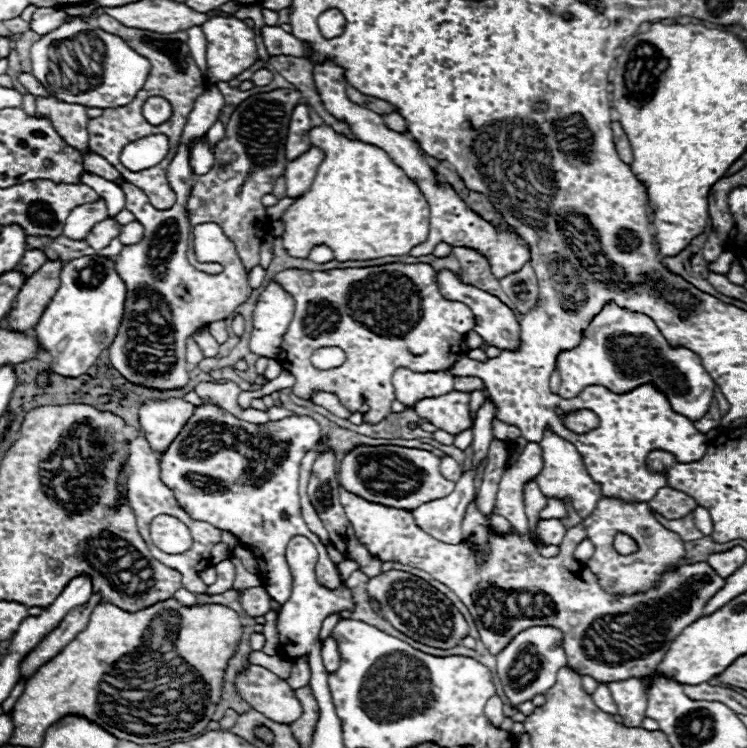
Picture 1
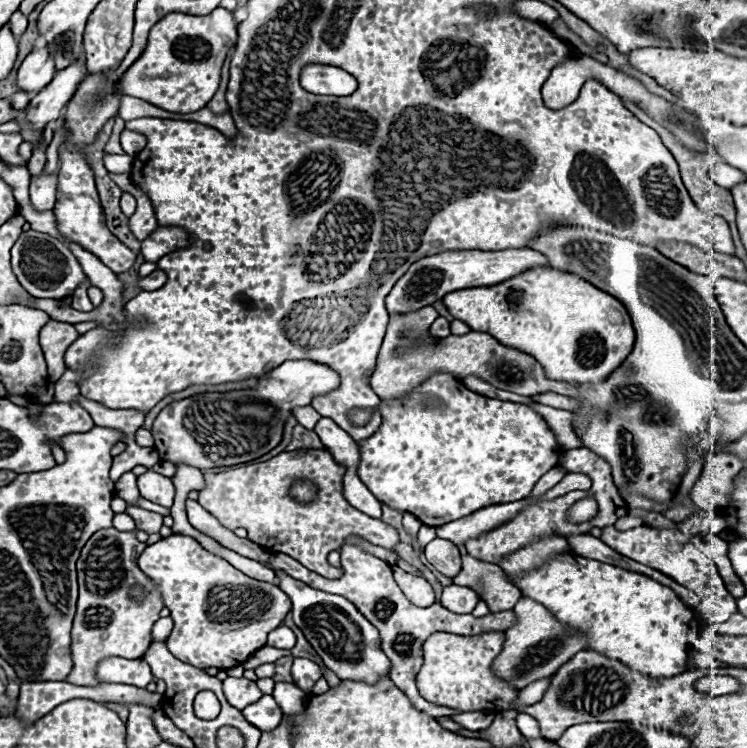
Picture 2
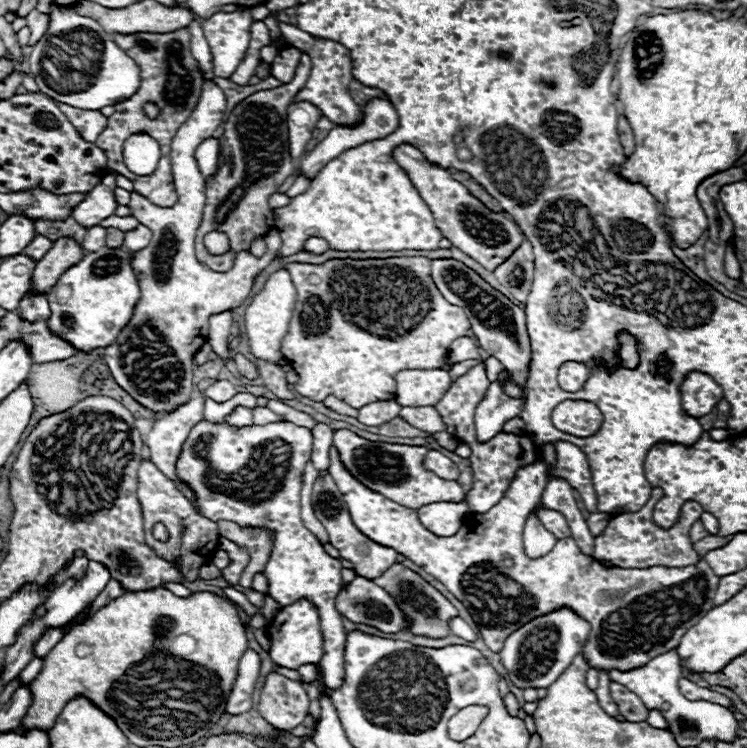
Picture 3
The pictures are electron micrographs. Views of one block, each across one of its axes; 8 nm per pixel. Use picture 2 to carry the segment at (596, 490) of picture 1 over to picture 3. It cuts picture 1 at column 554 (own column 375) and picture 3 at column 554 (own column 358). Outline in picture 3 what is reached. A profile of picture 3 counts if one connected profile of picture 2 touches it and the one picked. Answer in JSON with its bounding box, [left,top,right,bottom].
[548,442,598,512]

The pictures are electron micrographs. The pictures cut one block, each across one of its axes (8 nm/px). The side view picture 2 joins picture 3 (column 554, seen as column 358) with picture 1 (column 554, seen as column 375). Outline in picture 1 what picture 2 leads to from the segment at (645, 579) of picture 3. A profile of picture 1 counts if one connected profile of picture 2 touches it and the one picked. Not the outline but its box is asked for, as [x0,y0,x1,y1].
[340,442,724,682]

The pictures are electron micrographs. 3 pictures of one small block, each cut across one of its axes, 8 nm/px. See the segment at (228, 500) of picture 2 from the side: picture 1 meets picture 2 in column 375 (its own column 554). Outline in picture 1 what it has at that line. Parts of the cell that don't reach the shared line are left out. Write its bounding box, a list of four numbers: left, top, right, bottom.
[538,520,566,544]

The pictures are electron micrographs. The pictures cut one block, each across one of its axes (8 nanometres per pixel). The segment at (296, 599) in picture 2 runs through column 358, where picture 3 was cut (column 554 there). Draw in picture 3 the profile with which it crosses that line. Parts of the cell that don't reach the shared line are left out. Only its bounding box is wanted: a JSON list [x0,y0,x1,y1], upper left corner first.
[500,608,590,690]

